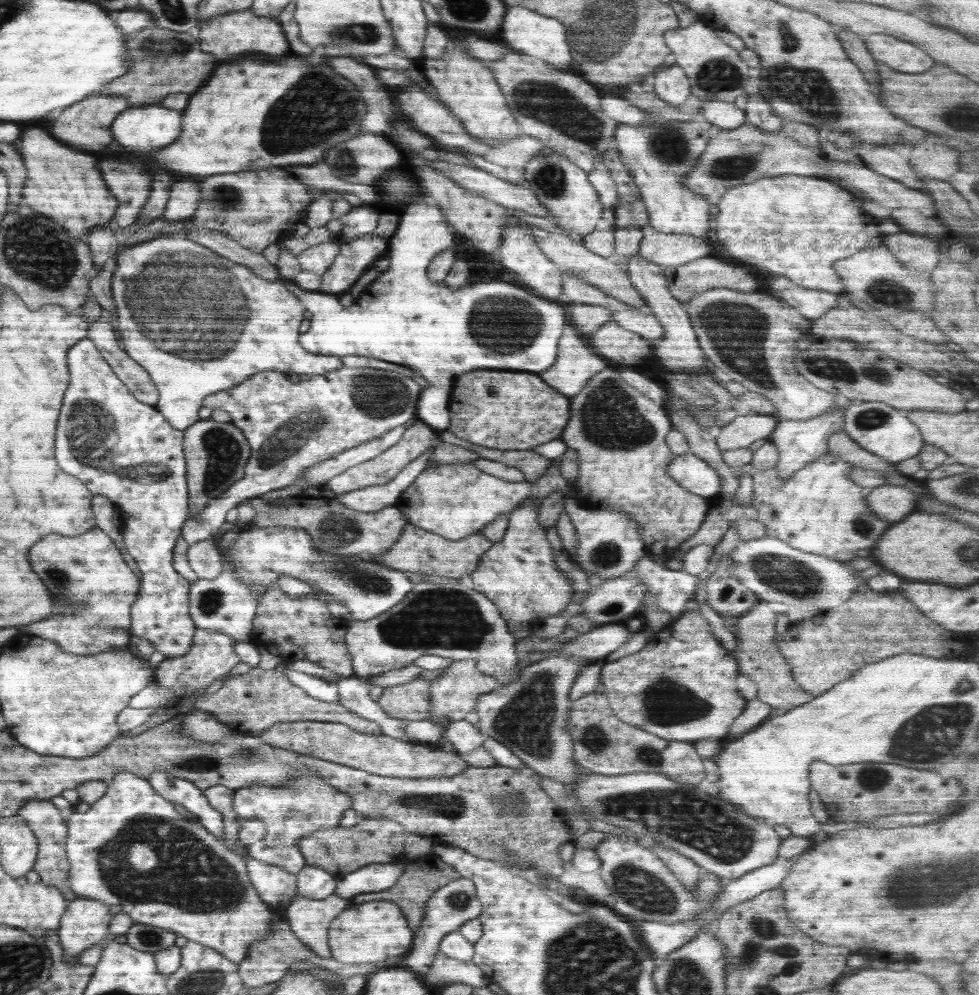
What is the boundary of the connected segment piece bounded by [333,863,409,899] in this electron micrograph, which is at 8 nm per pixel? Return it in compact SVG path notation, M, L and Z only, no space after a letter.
M370 864L337 880L334 895L351 899L357 894L381 892L391 888L408 864Z

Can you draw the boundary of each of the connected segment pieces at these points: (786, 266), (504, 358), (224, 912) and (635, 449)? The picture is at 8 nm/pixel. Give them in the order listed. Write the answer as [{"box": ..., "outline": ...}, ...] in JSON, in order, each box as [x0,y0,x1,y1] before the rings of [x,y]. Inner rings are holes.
[{"box":[715,174,884,296],"outline":[[[790,174],[736,185],[726,190],[717,206],[719,210],[715,228],[717,239],[738,263],[749,267],[762,267],[773,274],[786,276],[801,288],[822,290],[837,296],[844,293],[844,286],[838,274],[832,270],[832,264],[868,246],[880,246],[884,240],[882,232],[878,230],[878,222],[872,216],[860,214],[852,206],[850,192],[842,190],[832,182],[818,180],[818,176]]]},{"box":[280,200,568,436],"outline":[[[420,200],[408,206],[393,236],[392,240],[388,240],[390,268],[360,294],[360,304],[354,302],[350,308],[341,306],[336,295],[304,291],[298,289],[293,281],[280,278],[289,292],[304,304],[306,311],[312,313],[308,331],[299,337],[299,344],[304,350],[319,355],[370,356],[414,370],[432,388],[432,391],[420,396],[416,418],[426,423],[436,436],[442,430],[447,430],[450,424],[449,397],[452,384],[460,374],[480,368],[506,368],[520,373],[539,374],[554,364],[558,338],[568,324],[561,302],[536,298],[534,294],[524,290],[523,286],[512,285],[504,280],[480,280],[475,284],[470,282],[468,286],[456,291],[448,290],[448,286],[444,284],[430,284],[426,278],[428,266],[440,250],[444,252],[452,248],[454,237],[438,205],[430,206]]]},{"box":[66,772,274,963],"outline":[[[130,772],[119,773],[113,779],[112,784],[107,786],[108,791],[98,802],[92,804],[87,812],[82,814],[73,813],[68,820],[68,842],[66,850],[68,852],[69,864],[72,867],[69,874],[68,890],[73,891],[77,898],[93,898],[107,905],[121,905],[122,910],[132,917],[135,923],[142,923],[168,929],[179,936],[185,936],[189,941],[195,941],[211,949],[222,953],[225,958],[235,963],[239,963],[248,953],[248,945],[254,943],[256,939],[262,939],[266,933],[272,929],[274,914],[272,909],[264,903],[256,890],[250,883],[245,868],[245,861],[236,852],[230,852],[224,844],[224,840],[210,834],[206,828],[201,827],[193,821],[188,821],[174,806],[173,802],[166,800],[161,794],[153,790],[152,784],[148,780]]]},{"box":[560,368,712,557],"outline":[[[610,368],[590,378],[588,384],[570,398],[569,412],[569,420],[560,439],[578,454],[578,491],[571,498],[588,511],[612,510],[628,514],[640,528],[645,554],[671,557],[680,545],[698,532],[712,501],[678,486],[678,482],[666,474],[666,467],[674,459],[665,441],[666,435],[675,427],[673,418],[666,416],[660,404],[626,386],[620,372]]]}]

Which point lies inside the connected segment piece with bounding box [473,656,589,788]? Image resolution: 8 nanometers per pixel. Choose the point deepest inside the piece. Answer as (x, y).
(528, 716)

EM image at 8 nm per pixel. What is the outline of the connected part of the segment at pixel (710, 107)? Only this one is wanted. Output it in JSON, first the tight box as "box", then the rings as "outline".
{"box":[700,100,746,132],"outline":[[[702,100],[700,117],[728,132],[746,123],[744,107],[730,102],[718,102],[718,100],[712,100],[712,102]]]}

